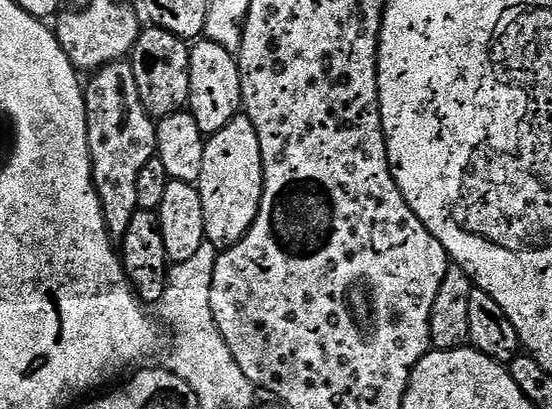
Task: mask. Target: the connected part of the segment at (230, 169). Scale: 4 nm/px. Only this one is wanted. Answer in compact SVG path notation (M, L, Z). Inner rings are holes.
M243 114L235 115L222 129L213 133L212 140L218 147L218 164L222 167L222 184L226 188L235 188L238 192L226 192L222 196L222 212L226 215L226 224L230 227L231 237L241 238L251 224L255 223L262 196L258 187L262 180L258 171L262 168L262 140L258 137L258 128Z

